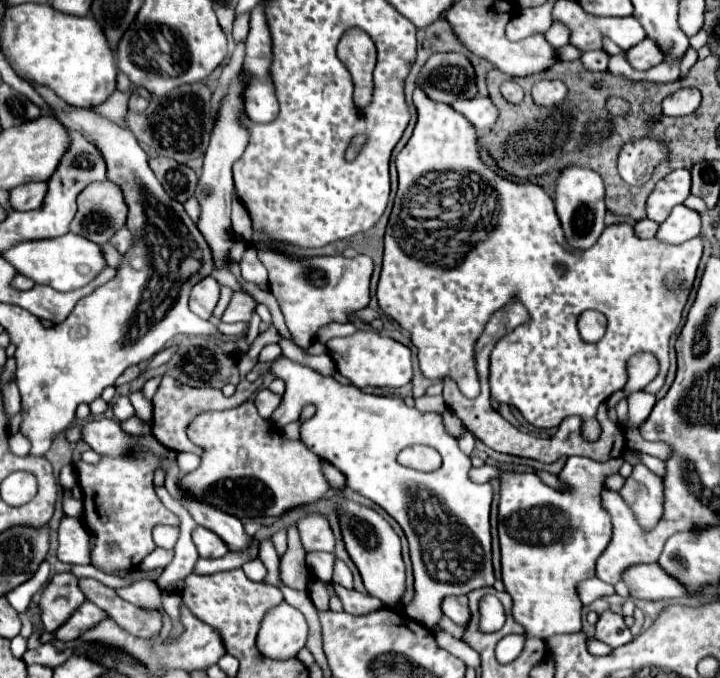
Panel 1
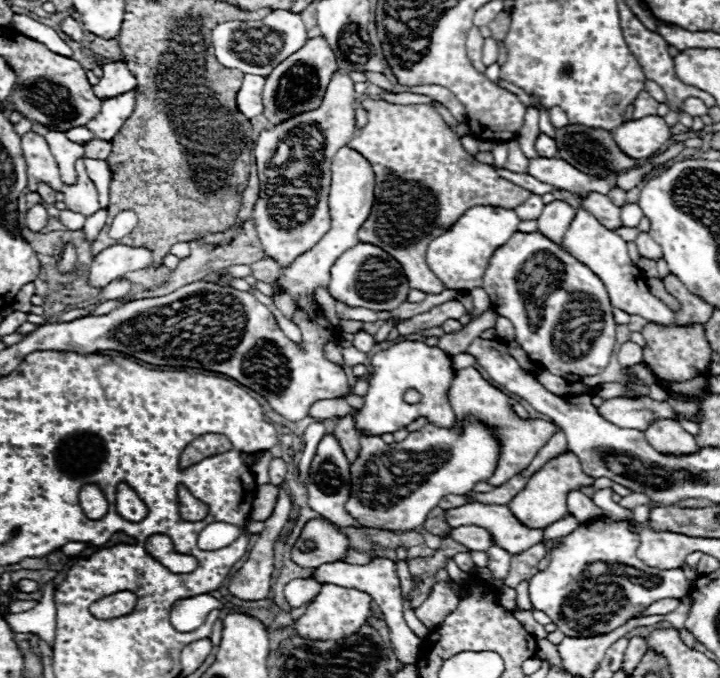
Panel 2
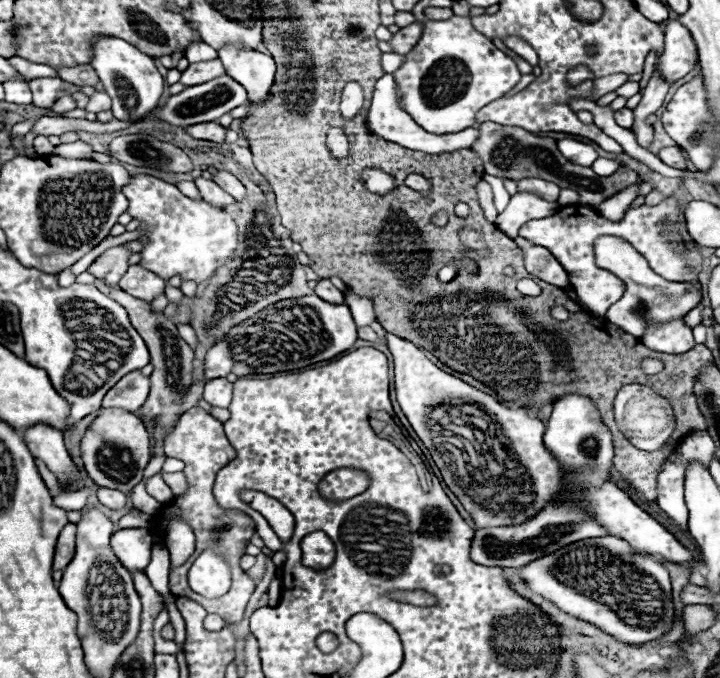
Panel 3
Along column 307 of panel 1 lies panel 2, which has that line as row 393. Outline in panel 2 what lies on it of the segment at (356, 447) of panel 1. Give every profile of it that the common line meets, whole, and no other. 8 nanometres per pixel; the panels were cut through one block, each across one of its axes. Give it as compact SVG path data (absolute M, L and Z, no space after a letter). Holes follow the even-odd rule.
M404 340L376 352L372 356L372 368L374 370L368 380L370 386L368 394L364 396L364 406L354 416L354 426L362 436L392 434L414 422L418 416L426 416L432 424L438 424L442 428L450 428L454 424L456 416L446 400L446 392L454 378L454 368L446 352L436 346L426 346L418 340ZM406 390L418 390L422 394L422 400L418 404L404 402Z

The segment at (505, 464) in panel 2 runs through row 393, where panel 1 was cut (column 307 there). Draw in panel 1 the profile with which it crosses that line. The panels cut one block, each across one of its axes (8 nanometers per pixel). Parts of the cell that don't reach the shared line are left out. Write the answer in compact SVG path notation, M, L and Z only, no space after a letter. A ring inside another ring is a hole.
M252 400L232 410L198 414L188 424L188 438L204 448L204 456L200 468L186 474L180 486L236 518L276 518L288 508L316 502L330 492L318 456L300 440L284 440L268 420L260 418Z

